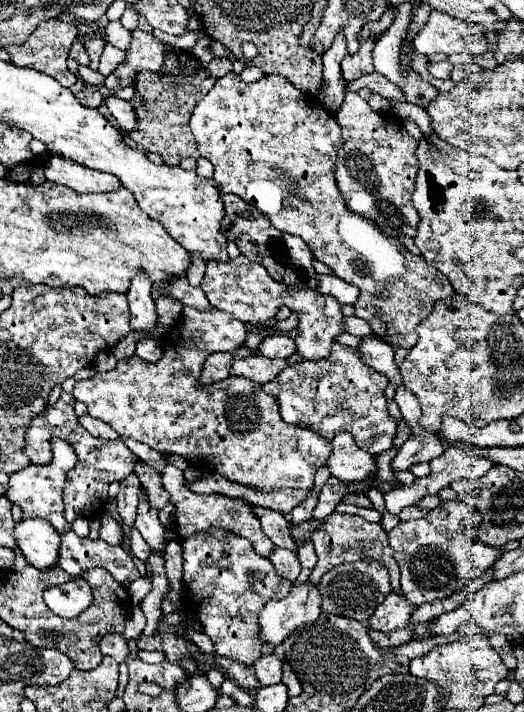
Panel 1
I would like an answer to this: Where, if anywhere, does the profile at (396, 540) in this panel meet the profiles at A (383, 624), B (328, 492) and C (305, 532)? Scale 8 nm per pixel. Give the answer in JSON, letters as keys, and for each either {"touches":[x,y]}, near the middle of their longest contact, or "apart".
{"A":{"touches":[409,600]},"B":"apart","C":"apart"}

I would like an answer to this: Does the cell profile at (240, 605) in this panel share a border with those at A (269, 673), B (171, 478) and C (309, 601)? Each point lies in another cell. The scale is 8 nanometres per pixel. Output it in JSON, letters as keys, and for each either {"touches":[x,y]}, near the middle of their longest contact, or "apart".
{"A":{"touches":[255,660]},"B":{"touches":[234,534]},"C":{"touches":[258,615]}}

